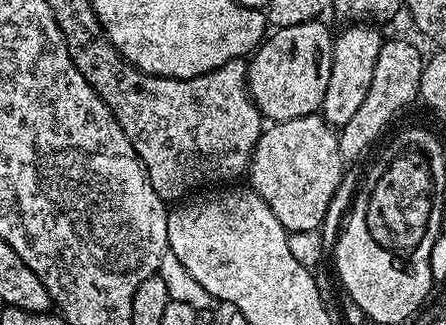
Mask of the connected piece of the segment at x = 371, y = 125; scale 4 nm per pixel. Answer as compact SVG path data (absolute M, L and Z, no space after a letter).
M387 39L383 43L380 58L376 58L376 70L372 70L372 86L368 86L368 98L364 98L360 110L356 110L356 115L338 132L338 145L340 146L343 161L350 162L350 160L360 159L377 142L378 135L389 126L390 119L401 108L406 108L413 100L417 101L419 99L418 87L420 86L423 63L424 55L422 56L421 50L412 41Z

